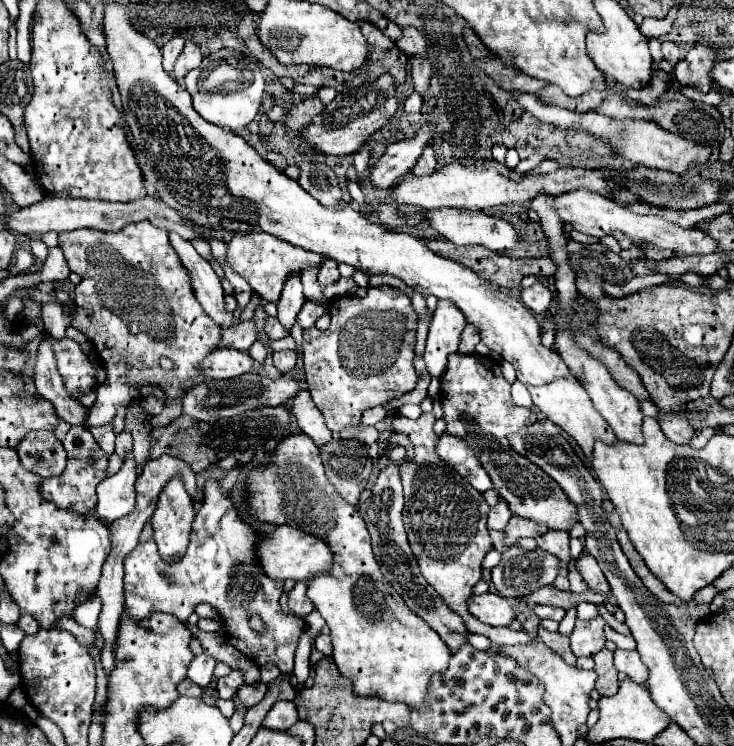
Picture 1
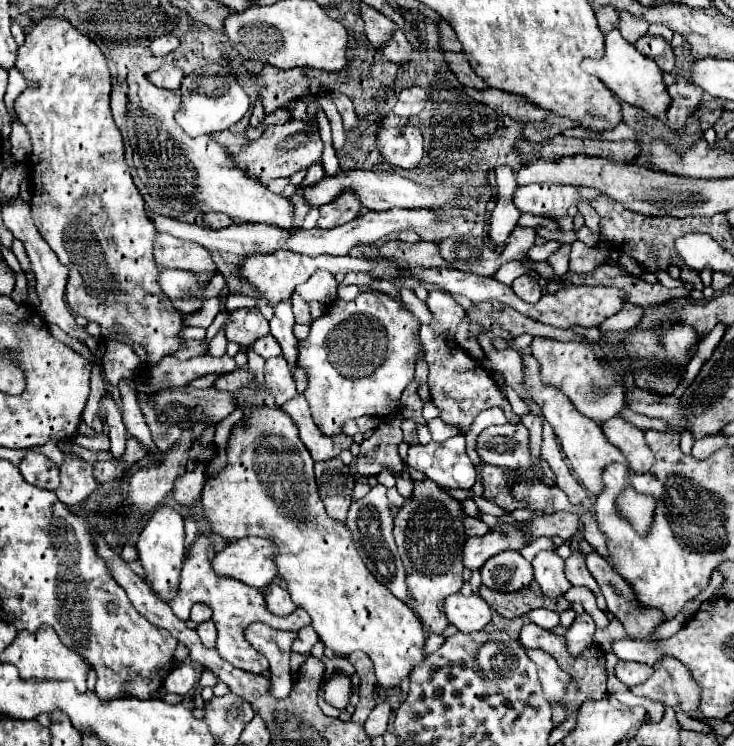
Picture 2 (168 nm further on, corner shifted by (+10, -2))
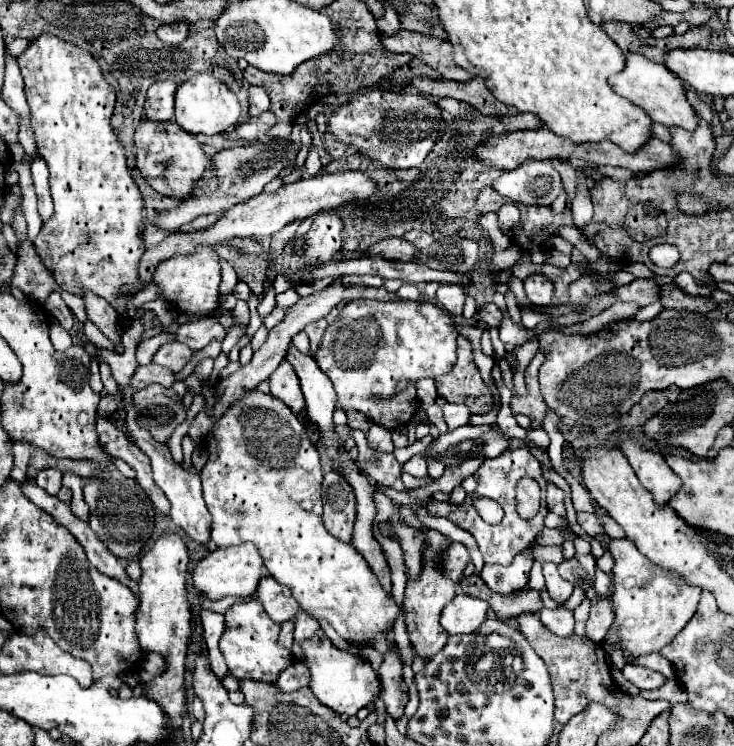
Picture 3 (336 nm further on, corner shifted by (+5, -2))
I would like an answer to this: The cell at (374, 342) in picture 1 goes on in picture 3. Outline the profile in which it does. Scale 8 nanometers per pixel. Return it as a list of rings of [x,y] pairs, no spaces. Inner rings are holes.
[[[349,301],[321,337],[315,359],[321,371],[325,371],[333,381],[339,409],[361,411],[367,419],[385,429],[397,429],[397,425],[407,425],[417,411],[415,383],[423,377],[435,379],[445,375],[455,365],[455,349],[457,331],[453,329],[453,319],[433,301]],[[401,379],[407,379],[407,387],[397,391]]]

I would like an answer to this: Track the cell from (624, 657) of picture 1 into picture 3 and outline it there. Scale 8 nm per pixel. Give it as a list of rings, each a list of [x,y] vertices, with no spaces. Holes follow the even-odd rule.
[[[627,663],[627,665],[623,667],[623,675],[625,675],[625,679],[629,679],[629,681],[631,681],[633,685],[637,685],[639,689],[657,689],[657,687],[661,687],[661,685],[667,681],[661,673],[651,671],[651,669],[647,669],[647,667],[631,665],[631,663]]]

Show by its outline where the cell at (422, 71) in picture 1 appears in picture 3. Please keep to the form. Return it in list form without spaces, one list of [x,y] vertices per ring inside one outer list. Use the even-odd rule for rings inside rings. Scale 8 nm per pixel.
[[[385,3],[385,17],[381,17],[377,21],[377,27],[379,27],[379,31],[381,31],[383,37],[393,37],[395,33],[399,33],[401,23],[399,23],[397,11],[389,3]]]

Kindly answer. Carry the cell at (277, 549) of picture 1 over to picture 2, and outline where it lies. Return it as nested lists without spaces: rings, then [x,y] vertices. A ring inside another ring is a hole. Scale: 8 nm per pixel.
[[[244,537],[228,543],[212,559],[212,569],[218,577],[230,577],[244,585],[264,589],[278,575],[274,565],[274,543],[264,537]]]

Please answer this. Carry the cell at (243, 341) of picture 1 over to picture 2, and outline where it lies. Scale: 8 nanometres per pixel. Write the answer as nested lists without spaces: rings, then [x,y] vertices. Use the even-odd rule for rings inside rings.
[[[186,341],[180,343],[180,349],[172,355],[178,359],[194,359],[198,355],[204,355],[206,349],[208,349],[208,341]]]

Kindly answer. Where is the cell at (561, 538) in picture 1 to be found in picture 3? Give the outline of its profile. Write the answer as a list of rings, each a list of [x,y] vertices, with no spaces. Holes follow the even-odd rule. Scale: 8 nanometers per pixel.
[[[543,563],[543,575],[545,575],[545,581],[547,581],[549,597],[555,599],[555,601],[565,603],[571,597],[571,593],[573,593],[573,585],[569,581],[565,581],[557,573],[557,565],[555,563]]]

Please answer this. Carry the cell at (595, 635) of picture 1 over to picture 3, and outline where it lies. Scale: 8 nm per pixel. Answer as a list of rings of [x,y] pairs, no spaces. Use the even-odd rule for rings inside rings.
[[[599,597],[599,601],[591,607],[591,613],[589,613],[589,619],[587,619],[587,639],[595,641],[595,643],[601,643],[601,639],[605,637],[607,629],[611,627],[615,615],[613,615],[613,607],[611,607],[611,601],[605,599],[605,597]]]

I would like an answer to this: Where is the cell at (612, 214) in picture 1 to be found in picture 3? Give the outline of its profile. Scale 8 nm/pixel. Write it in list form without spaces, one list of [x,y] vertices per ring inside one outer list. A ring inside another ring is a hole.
[[[529,161],[503,173],[491,187],[517,203],[551,205],[559,197],[563,183],[559,171],[549,161]]]

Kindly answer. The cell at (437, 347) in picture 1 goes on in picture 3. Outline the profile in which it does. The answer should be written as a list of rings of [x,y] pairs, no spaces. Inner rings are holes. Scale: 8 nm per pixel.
[[[441,285],[437,289],[435,301],[451,317],[459,317],[463,313],[463,305],[465,305],[465,291],[463,291],[463,287],[457,287],[457,285]]]

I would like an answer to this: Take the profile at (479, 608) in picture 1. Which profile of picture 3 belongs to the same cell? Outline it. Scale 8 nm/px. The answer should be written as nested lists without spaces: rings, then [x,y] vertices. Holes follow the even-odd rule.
[[[461,593],[441,611],[441,625],[449,635],[473,633],[487,619],[487,609],[487,601],[479,601],[477,597],[467,597]]]

